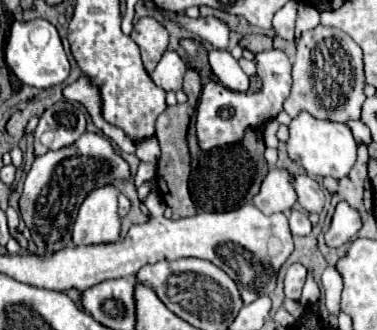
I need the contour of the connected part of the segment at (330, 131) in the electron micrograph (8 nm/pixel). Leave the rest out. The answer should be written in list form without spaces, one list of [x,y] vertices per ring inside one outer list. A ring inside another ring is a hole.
[[[299,112],[289,124],[289,140],[287,140],[287,154],[293,162],[305,168],[309,176],[333,176],[343,178],[349,174],[351,166],[357,158],[357,144],[347,124],[331,122],[331,120],[317,120],[309,112]]]

